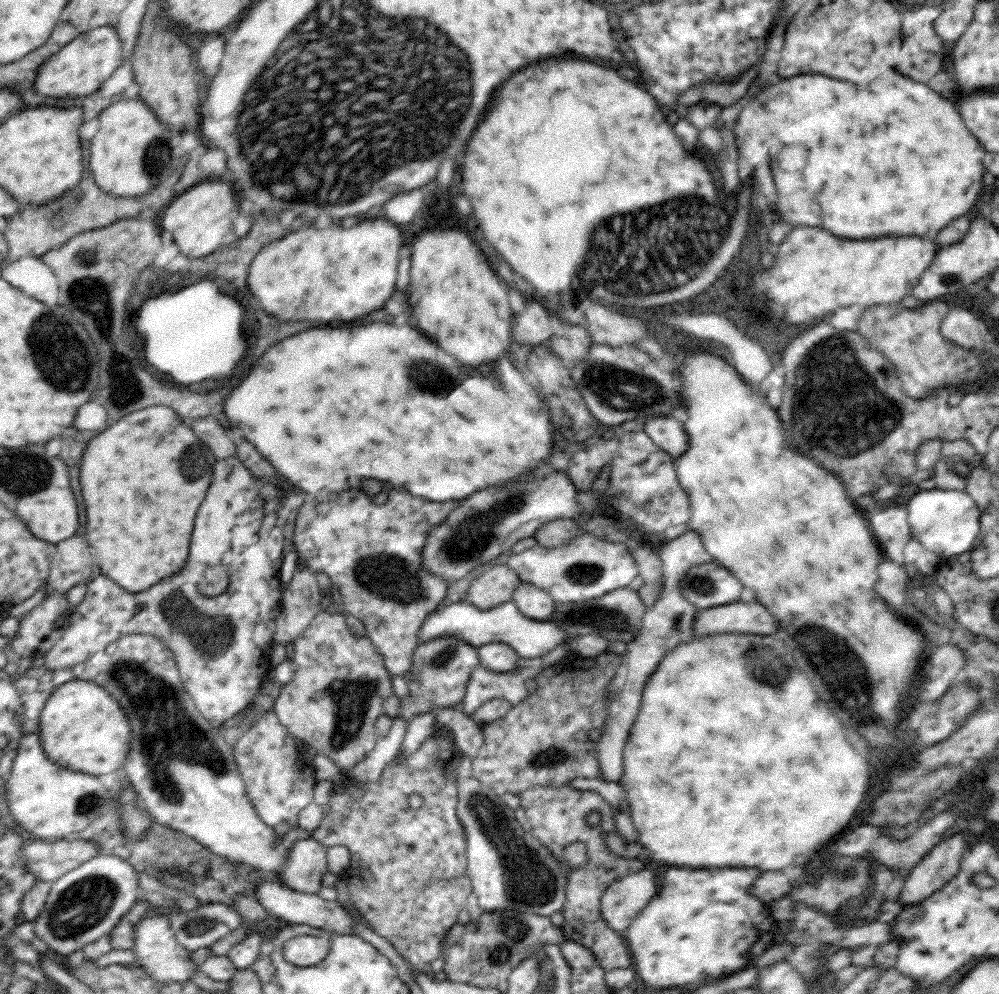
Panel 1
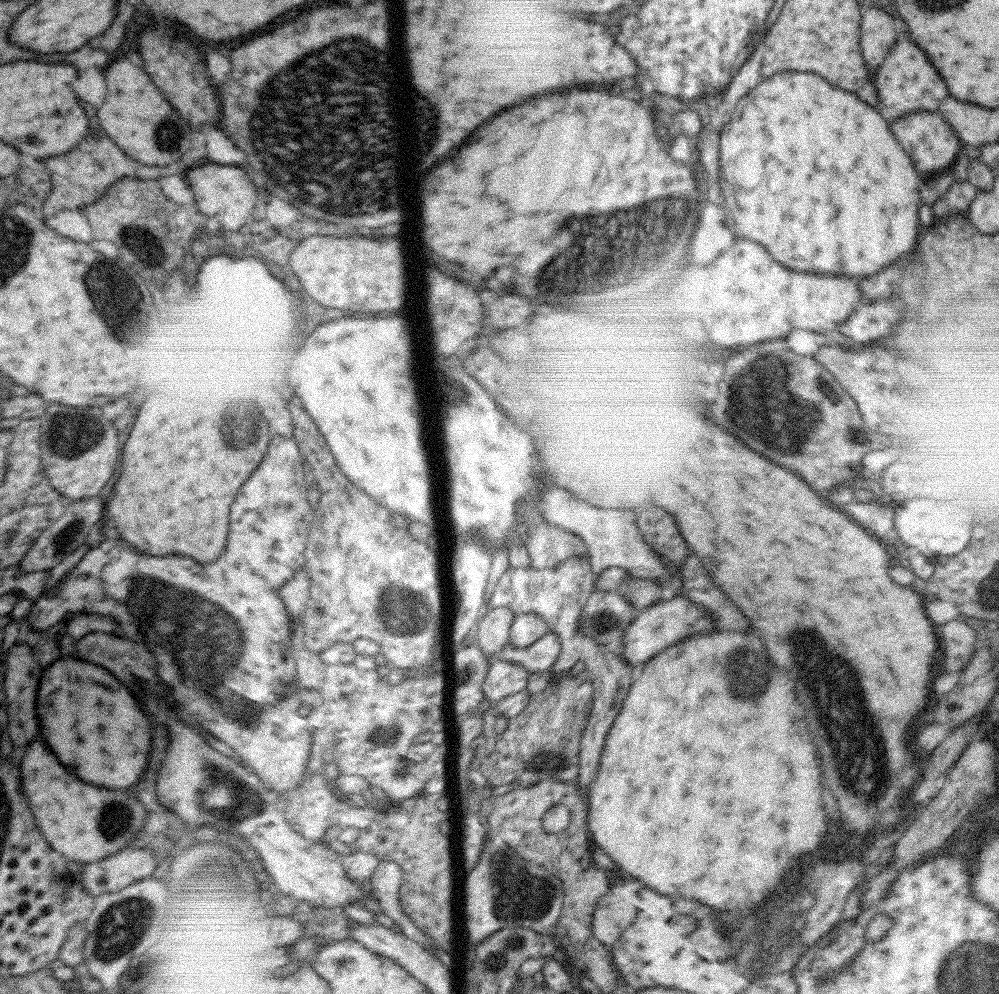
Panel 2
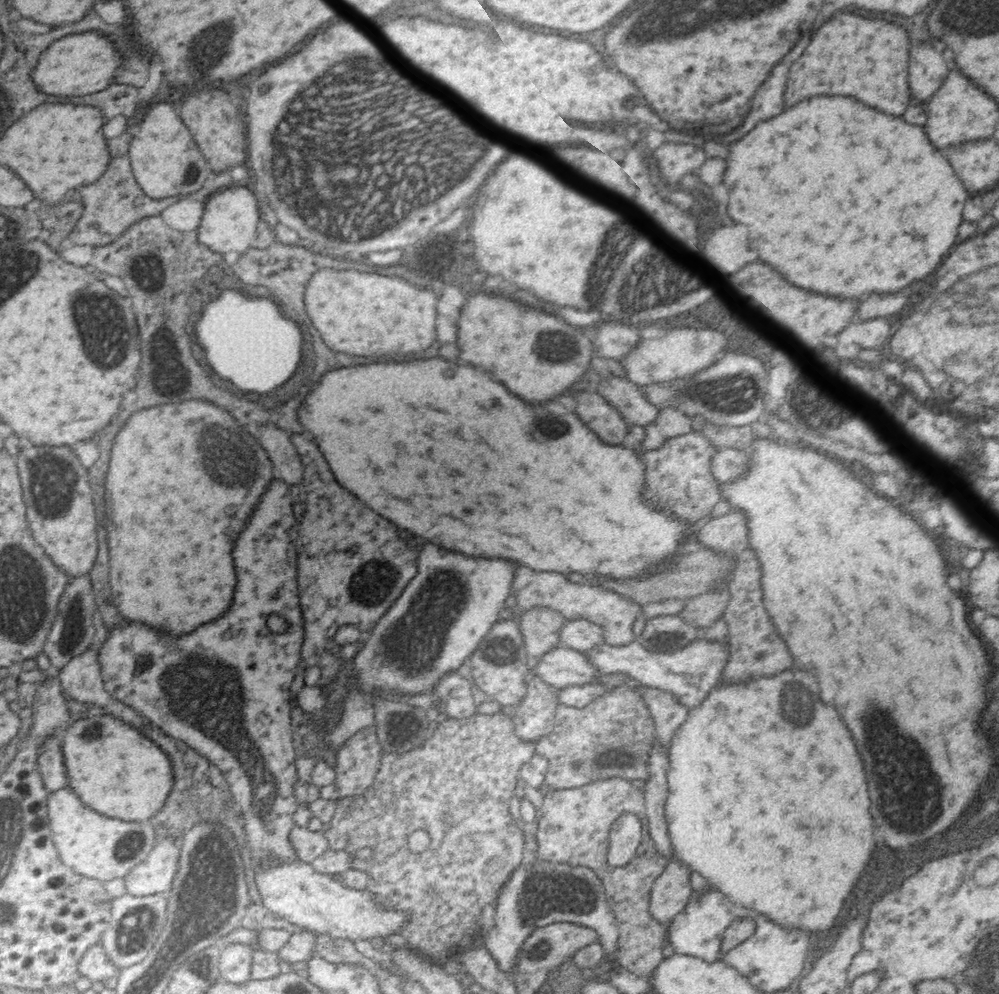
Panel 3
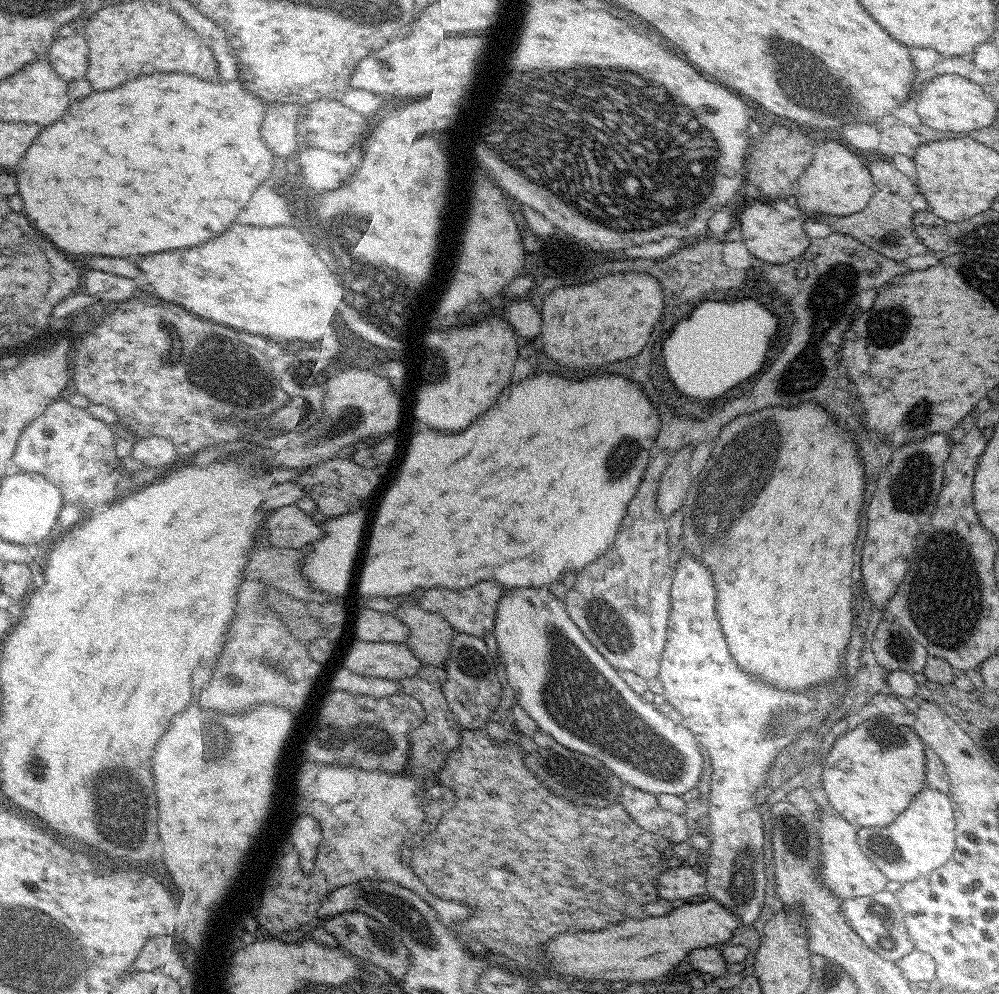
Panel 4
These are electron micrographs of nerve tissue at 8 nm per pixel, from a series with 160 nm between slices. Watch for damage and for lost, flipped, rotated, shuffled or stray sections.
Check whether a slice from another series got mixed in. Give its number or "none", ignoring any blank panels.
none

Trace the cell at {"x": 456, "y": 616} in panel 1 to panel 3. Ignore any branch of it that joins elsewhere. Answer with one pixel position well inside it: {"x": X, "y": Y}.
{"x": 691, "y": 673}

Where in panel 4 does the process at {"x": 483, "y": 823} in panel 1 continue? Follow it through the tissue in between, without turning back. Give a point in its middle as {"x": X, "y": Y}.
{"x": 442, "y": 964}

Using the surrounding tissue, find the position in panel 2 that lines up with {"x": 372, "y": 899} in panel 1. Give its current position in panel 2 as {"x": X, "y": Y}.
{"x": 401, "y": 910}

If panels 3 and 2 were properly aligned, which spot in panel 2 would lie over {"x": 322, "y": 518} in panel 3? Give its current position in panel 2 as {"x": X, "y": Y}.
{"x": 338, "y": 514}

